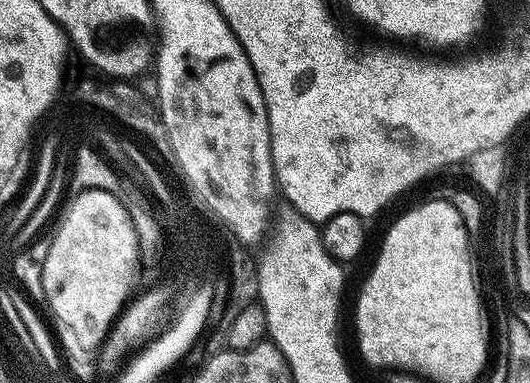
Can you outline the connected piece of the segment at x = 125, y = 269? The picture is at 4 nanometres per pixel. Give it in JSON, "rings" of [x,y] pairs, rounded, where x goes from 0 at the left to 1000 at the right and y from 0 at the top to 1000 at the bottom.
{"rings":[[[187,488],[151,499],[142,514],[111,598],[94,619],[96,650],[83,689],[83,762],[87,802],[96,802],[119,864],[115,888],[134,937],[164,945],[177,909],[196,906],[211,849],[249,770],[255,708],[264,705],[266,687],[260,616],[230,520]]]}

